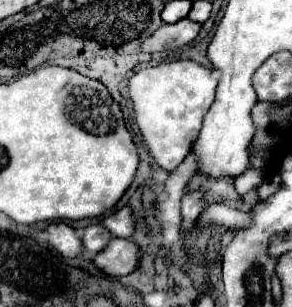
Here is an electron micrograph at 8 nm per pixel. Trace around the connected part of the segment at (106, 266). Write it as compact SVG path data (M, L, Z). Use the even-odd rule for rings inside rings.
M110 239L106 249L94 257L94 265L110 277L124 277L140 267L140 257L142 251L136 243L128 239Z

